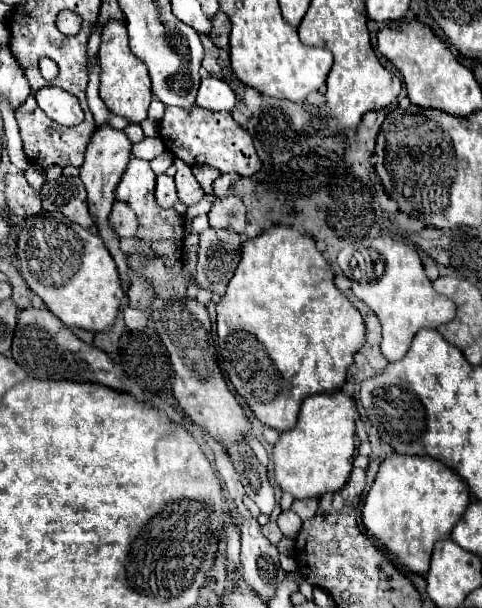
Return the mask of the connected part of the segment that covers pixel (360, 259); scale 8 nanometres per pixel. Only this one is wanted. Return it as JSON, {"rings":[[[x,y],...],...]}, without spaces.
{"rings":[[[389,236],[361,240],[341,250],[337,262],[343,274],[353,282],[353,294],[379,316],[383,326],[381,352],[389,362],[397,362],[407,354],[413,336],[421,328],[437,328],[455,316],[453,302],[433,290],[431,280],[425,276],[421,258],[413,246],[407,246]]]}

